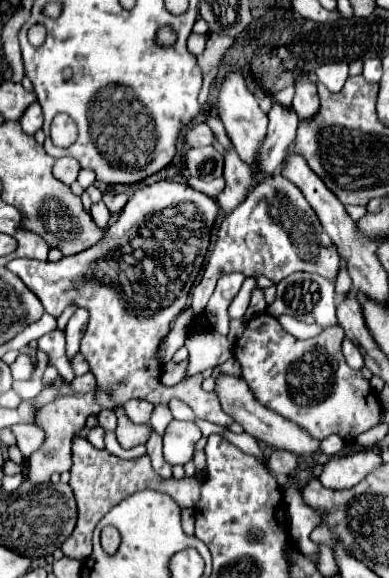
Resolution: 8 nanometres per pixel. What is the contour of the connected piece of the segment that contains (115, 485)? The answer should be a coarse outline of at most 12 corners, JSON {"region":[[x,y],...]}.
{"region":[[73,443],[69,485],[79,519],[61,551],[91,555],[95,525],[137,491],[169,493],[193,509],[203,477],[161,479],[135,461]]}

